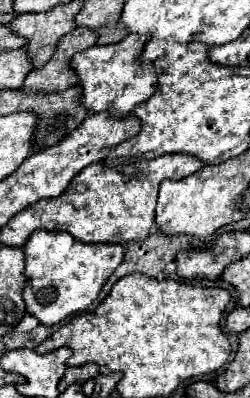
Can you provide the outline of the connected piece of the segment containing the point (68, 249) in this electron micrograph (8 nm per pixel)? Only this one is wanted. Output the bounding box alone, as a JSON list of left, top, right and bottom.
[22,231,122,325]

